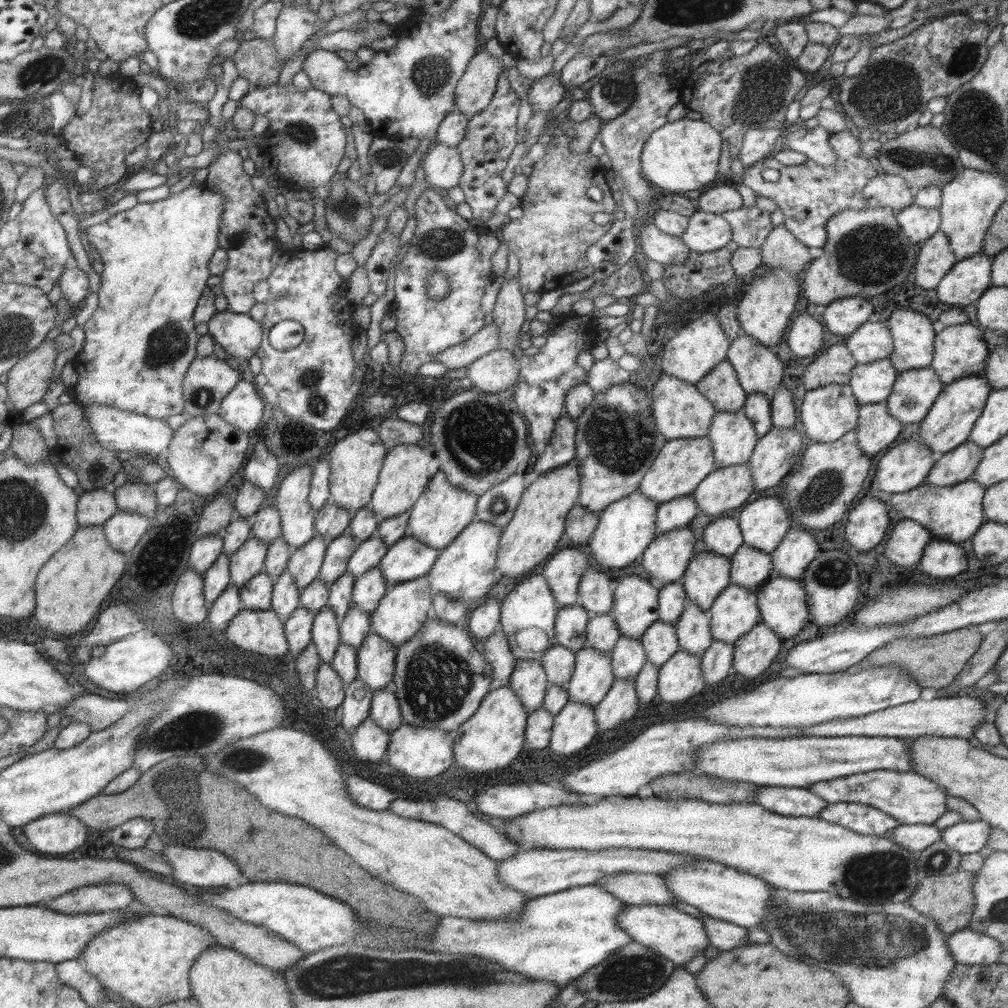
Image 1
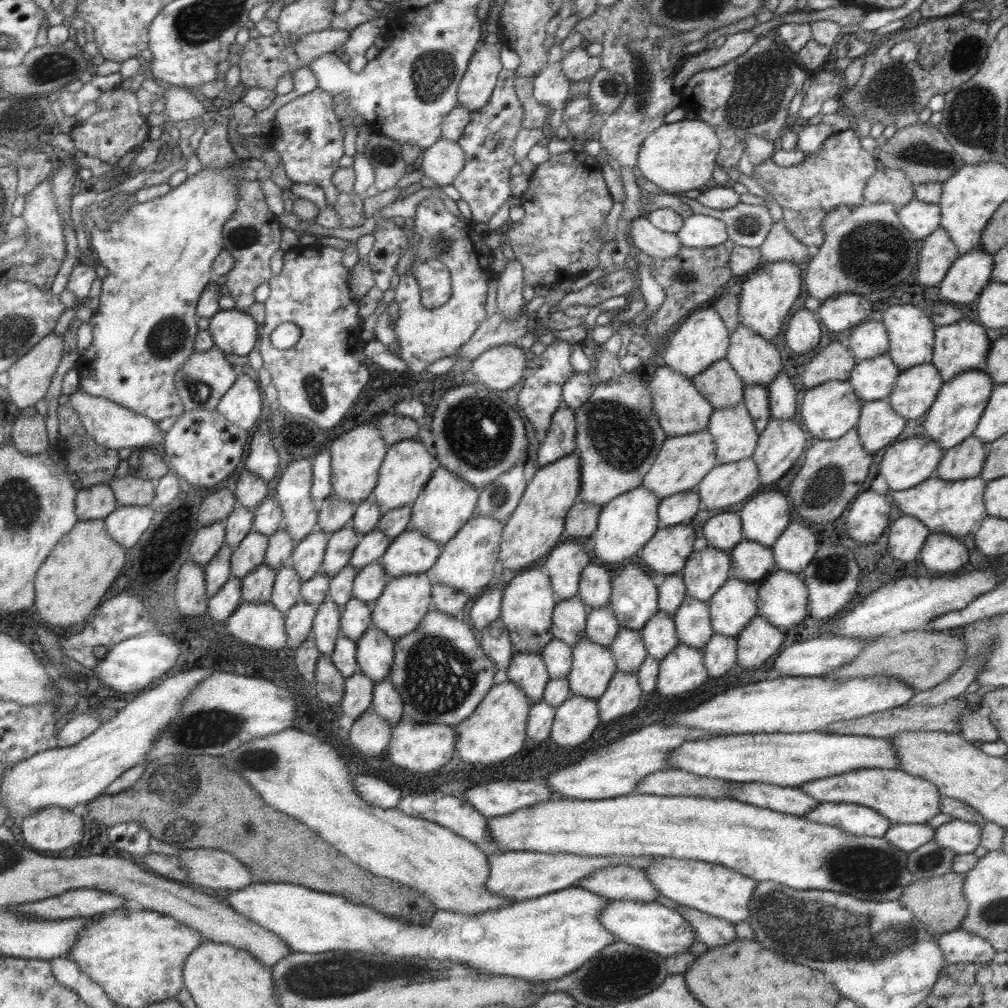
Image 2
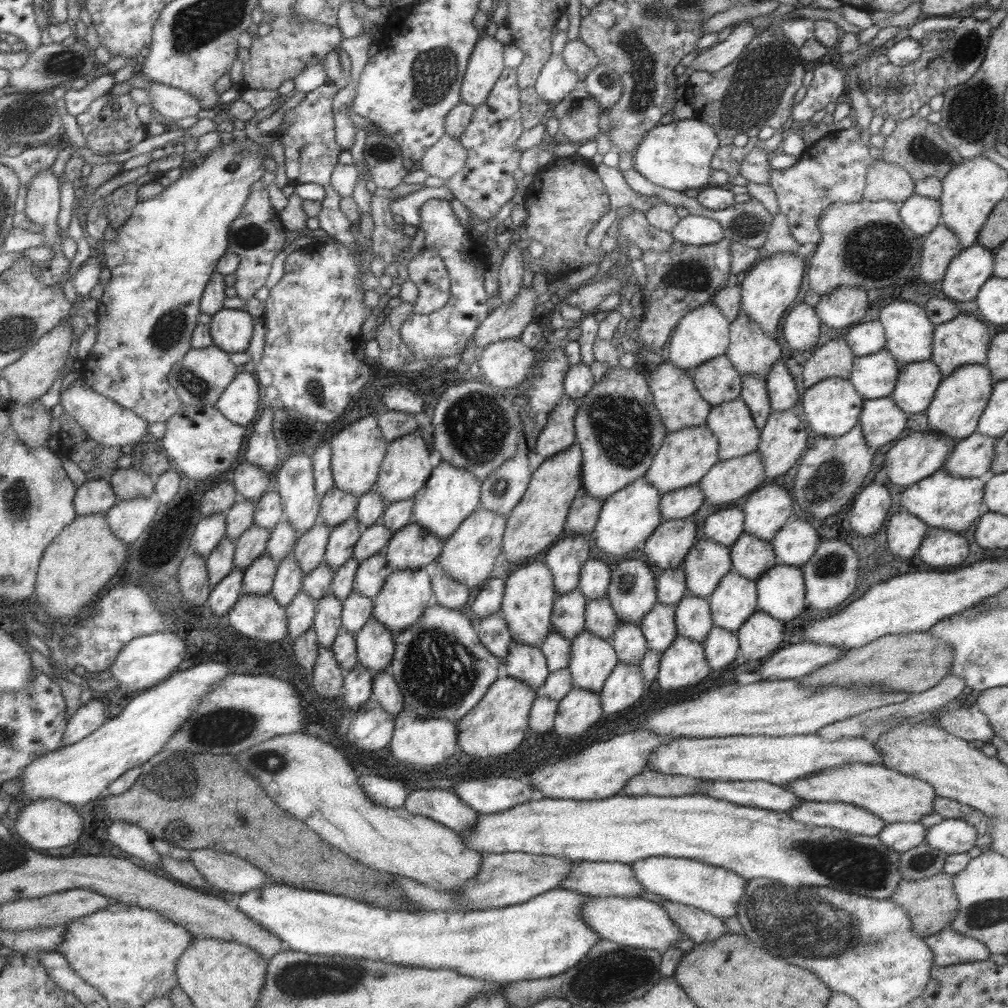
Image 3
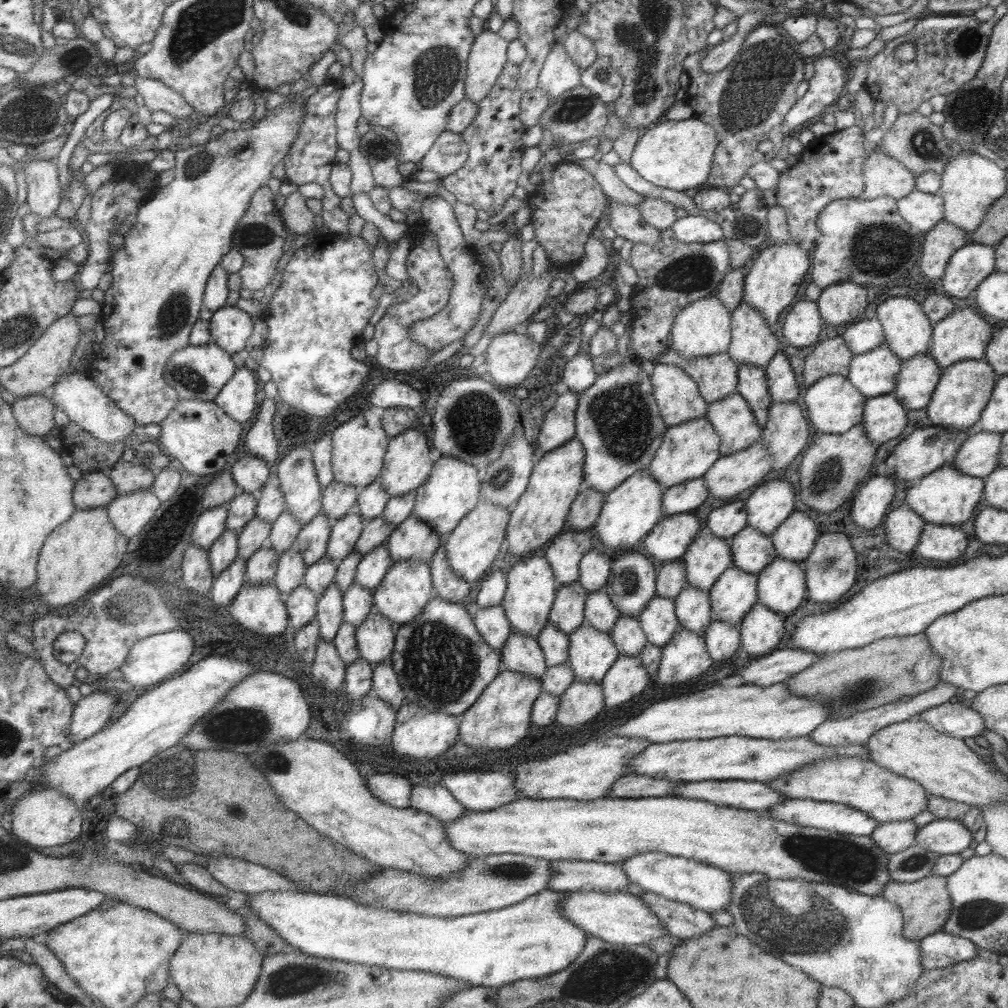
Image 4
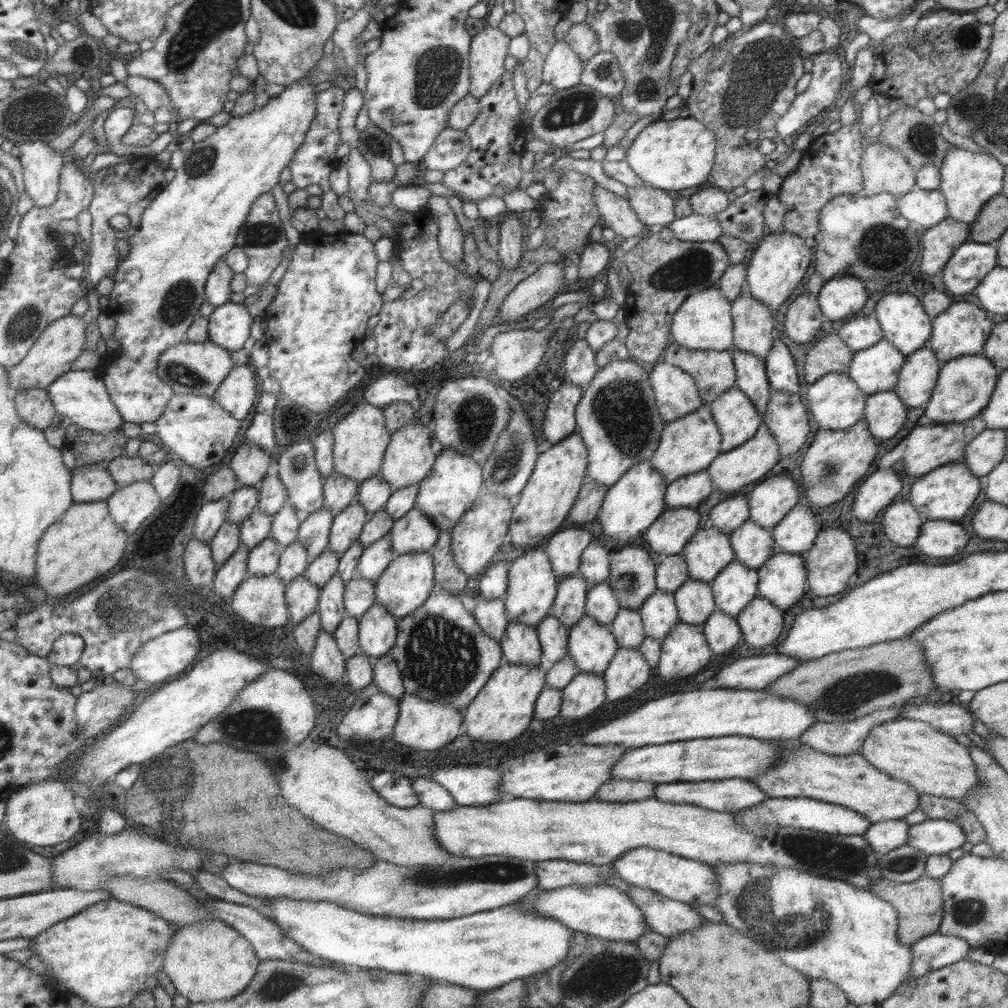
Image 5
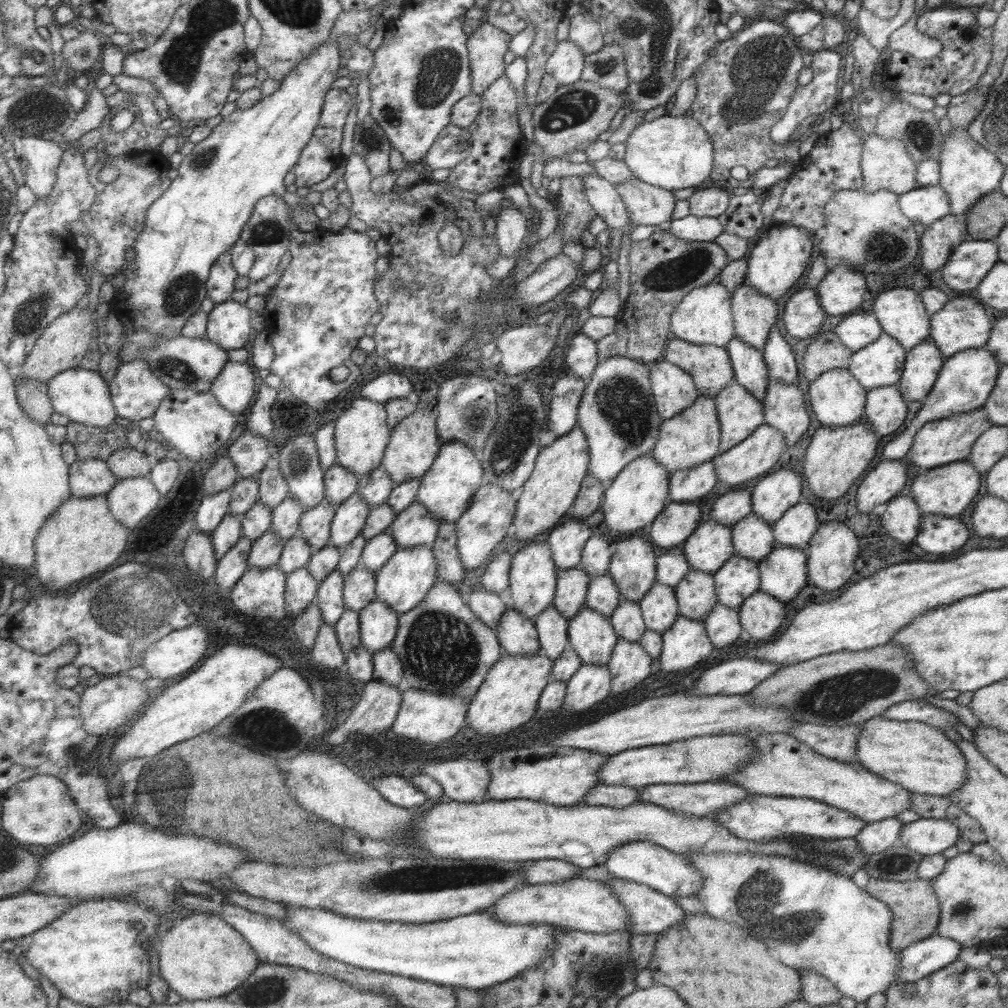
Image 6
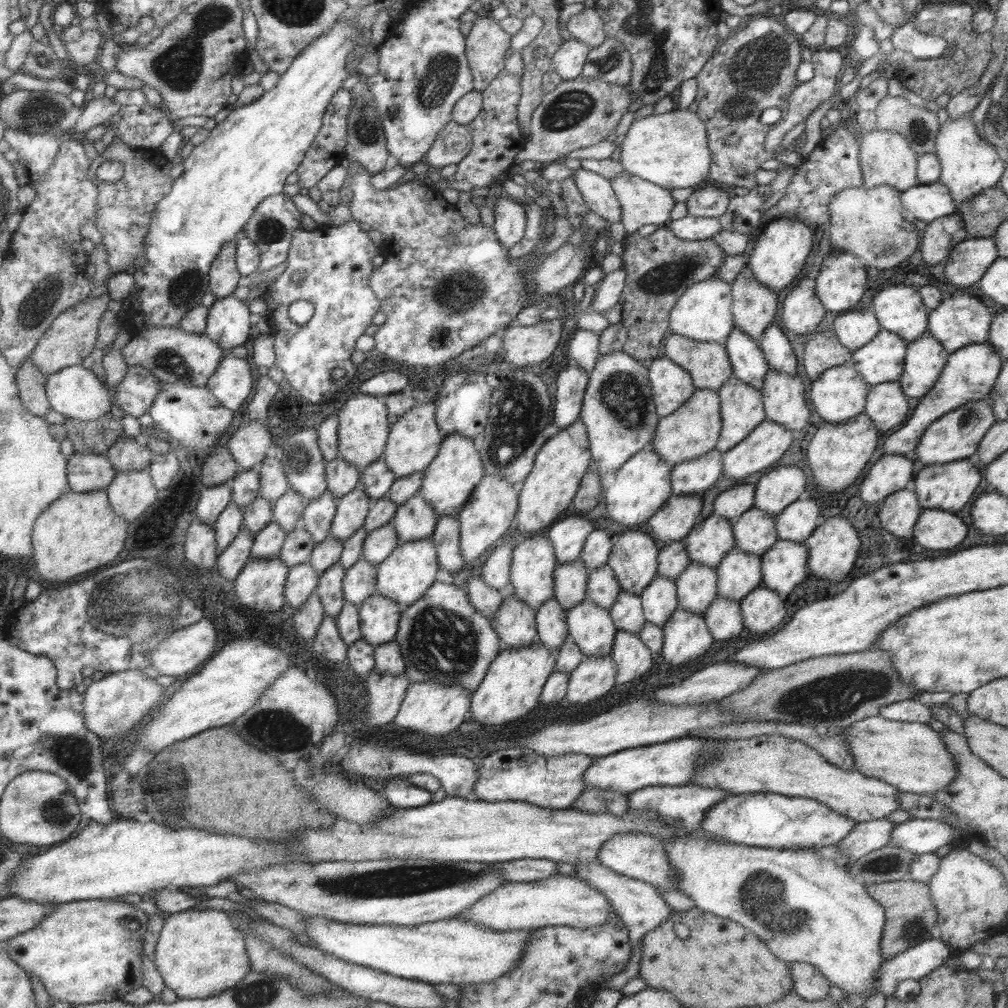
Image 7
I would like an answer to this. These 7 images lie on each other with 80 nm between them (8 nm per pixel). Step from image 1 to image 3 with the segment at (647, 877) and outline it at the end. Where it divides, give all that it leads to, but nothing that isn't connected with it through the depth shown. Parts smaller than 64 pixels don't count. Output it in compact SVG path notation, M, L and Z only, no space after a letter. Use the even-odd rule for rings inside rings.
M577 861L577 864L573 864L571 872L567 878L563 878L559 882L559 889L571 890L578 892L579 894L591 895L591 896L630 896L637 897L641 890L645 891L635 877L631 873L631 866L624 863L613 863L613 862L589 862L589 861Z

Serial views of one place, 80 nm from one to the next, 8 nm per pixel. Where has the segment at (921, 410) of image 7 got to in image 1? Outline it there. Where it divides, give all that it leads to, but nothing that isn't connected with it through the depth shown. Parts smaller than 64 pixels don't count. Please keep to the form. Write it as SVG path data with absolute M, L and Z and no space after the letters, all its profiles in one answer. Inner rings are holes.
M981 374L965 376L951 384L944 384L925 418L920 420L918 441L926 444L936 457L968 441L977 417L985 407L989 392L989 384Z

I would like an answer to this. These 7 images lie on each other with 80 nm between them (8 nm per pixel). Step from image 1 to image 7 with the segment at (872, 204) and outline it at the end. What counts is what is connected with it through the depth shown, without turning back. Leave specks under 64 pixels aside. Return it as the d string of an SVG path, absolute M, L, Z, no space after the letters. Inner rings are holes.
M855 129L858 135L859 166L864 189L876 187L878 184L888 184L903 192L912 186L918 185L916 180L917 155L910 147L910 143L898 132L885 129L869 131Z

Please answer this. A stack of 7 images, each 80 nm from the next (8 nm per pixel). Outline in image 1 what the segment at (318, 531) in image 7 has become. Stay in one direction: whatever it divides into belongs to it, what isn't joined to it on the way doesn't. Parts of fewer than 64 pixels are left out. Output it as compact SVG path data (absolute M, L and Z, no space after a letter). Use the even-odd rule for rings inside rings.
M315 534L305 544L298 546L290 553L286 570L293 576L297 588L303 588L317 579L326 545L327 542L322 536Z

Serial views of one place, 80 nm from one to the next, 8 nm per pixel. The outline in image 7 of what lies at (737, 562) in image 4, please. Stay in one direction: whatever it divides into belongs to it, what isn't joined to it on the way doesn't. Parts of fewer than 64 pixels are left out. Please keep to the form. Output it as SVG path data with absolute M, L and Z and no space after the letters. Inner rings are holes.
M749 508L732 521L735 547L761 556L778 539L774 518L759 508Z

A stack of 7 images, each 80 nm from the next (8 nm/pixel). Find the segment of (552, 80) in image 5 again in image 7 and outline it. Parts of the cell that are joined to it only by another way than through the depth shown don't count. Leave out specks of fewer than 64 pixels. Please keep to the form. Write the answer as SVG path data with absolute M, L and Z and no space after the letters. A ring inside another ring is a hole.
M577 39L564 40L559 48L553 53L551 69L557 73L562 80L573 80L581 75L589 47Z

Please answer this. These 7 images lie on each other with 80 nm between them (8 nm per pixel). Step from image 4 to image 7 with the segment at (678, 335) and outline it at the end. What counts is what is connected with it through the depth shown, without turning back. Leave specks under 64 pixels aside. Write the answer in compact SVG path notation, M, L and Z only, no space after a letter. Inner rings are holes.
M717 276L705 278L691 284L677 297L675 304L669 311L670 333L675 333L687 338L724 344L725 339L734 327L732 315L732 296L730 284Z

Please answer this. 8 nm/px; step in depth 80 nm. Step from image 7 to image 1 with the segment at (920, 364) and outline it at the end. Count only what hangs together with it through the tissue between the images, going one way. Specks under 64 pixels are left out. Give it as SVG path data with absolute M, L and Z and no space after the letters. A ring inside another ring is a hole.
M929 368L899 371L886 399L888 413L904 426L920 422L937 399L944 384Z

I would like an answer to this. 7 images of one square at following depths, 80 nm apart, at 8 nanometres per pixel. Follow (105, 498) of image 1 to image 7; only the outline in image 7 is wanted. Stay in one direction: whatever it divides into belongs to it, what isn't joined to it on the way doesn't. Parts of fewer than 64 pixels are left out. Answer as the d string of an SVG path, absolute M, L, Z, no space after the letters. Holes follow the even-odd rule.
M74 452L66 458L66 481L75 492L101 490L116 473L107 457L99 453Z

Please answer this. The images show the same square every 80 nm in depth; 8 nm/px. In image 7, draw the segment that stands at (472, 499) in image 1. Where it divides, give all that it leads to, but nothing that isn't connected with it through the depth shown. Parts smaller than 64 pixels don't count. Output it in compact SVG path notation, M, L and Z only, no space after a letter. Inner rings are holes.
M449 434L443 438L439 451L433 460L422 470L421 486L417 494L420 494L429 508L438 516L457 517L470 492L474 491L481 477L485 474L484 464L475 451L473 442L467 436L461 434Z

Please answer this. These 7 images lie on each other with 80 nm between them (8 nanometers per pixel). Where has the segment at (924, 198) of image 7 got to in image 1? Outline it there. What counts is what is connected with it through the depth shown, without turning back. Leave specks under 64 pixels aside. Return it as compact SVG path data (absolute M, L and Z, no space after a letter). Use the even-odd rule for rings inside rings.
M914 202L895 213L895 218L913 244L921 245L940 227L939 209L920 207Z

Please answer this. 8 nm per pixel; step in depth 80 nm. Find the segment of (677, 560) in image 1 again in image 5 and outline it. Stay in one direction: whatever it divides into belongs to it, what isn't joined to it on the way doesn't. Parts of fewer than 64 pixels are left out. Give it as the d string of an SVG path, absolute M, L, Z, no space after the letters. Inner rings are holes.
M666 508L642 534L645 547L659 556L679 555L697 526L699 514L695 508Z

